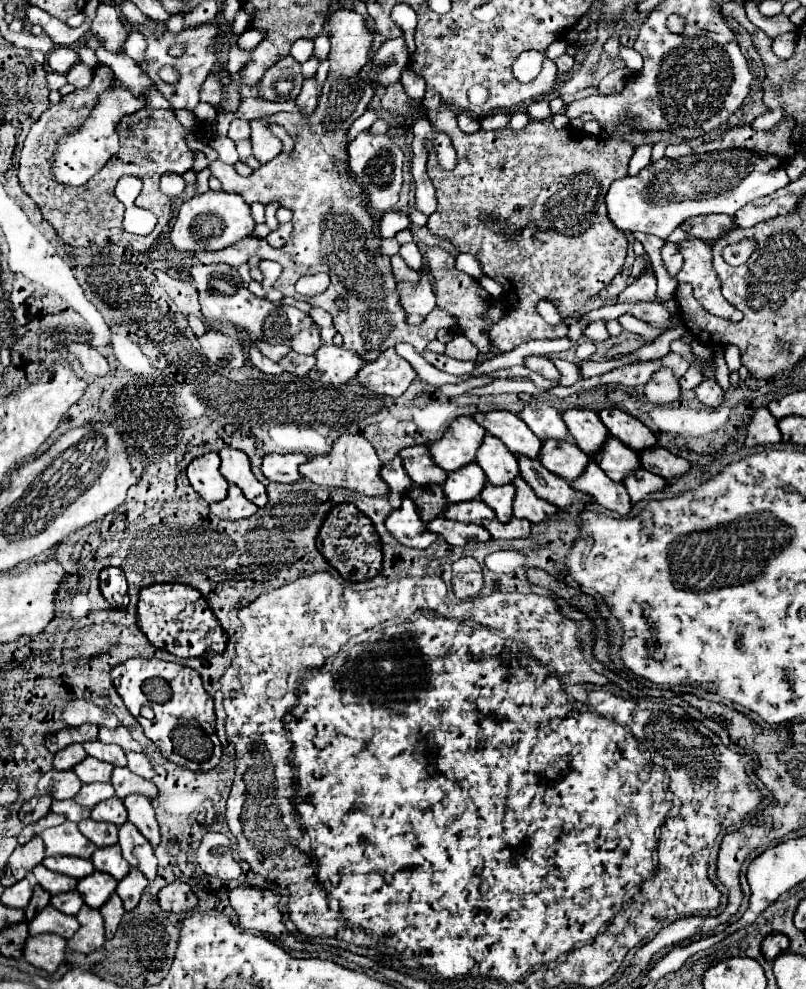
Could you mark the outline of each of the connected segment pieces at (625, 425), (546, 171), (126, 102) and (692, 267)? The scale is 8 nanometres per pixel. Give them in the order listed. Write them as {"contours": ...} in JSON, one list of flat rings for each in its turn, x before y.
{"contours":[[[604,409,598,413,602,423,606,425,608,433,616,439,620,439,626,447,634,449,636,453,642,453,646,449,654,449,658,445,656,435,642,425,638,419,630,417,628,413,620,409]],[[426,90,424,95,424,105,430,109,428,113,428,119,432,121,432,125,438,129,438,131,444,131,452,137,452,143,454,143,454,149,458,153,458,165,454,171,444,171,440,169,438,165,434,165,434,147,432,143,426,139,426,149,428,149,428,177,432,179,434,183,434,189,436,189,436,199,438,199,438,209,428,217,428,229,444,239,450,239,458,251,462,253,470,253,474,255,480,263,482,263,482,271,484,275,496,279,502,287,504,287,504,299,506,303,510,303,510,309,504,313,504,317,492,325,490,329,490,341,492,345,500,351,500,353,506,353,506,351,512,351,516,345,520,345,522,341,530,341,530,339,560,339,560,337,566,337,568,333,568,325,548,325,544,323,544,319,536,313,534,305,538,299,556,299,560,303,558,311,562,317,570,317,574,315,576,311,580,311,584,307,584,303,594,297,596,293,600,293,606,285,610,285,610,281,622,271,622,265,624,265,624,257,626,257,626,247,628,247,628,241,624,237,622,231,616,231,614,225,610,225,610,219,606,217,606,203,604,203,604,195,606,195,606,189,610,187,612,181,620,179,620,177,626,177,626,171,628,171,628,161,630,161,634,147,632,143,621,140,604,140,598,139,598,137,590,137,586,135,584,131,572,131,572,129,554,129,550,125,550,121,528,121,530,127,522,129,522,131,512,131,508,127,504,129,498,129,498,131,476,131,472,135,468,133,462,133,458,123,456,123,456,115,450,113,450,109,447,105,442,103,442,99,439,93,433,90]],[[116,81,112,93,108,93,106,97,100,97,98,105,94,107,94,111,90,113,86,123,76,133,60,139,60,147,54,153,54,177,56,177,56,181,60,181,64,185,72,185,72,187,84,185,118,151,120,143,118,143,116,123,124,115,130,115,142,107,144,107,144,101,134,97,130,91,124,89,124,85,120,81]],[[694,237,680,243,680,253,684,257,684,265,676,275,678,283,690,283,694,289,694,297,710,311,728,321,740,321,742,313,732,307,722,291,720,281,712,269,712,247,706,241,698,241]]]}

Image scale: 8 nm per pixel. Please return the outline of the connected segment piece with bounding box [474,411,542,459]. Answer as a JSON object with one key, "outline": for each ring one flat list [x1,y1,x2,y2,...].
{"outline":[[510,411,476,413,474,421,482,425,490,435,498,437,514,455,526,455,538,459,542,441,530,431,530,427]]}

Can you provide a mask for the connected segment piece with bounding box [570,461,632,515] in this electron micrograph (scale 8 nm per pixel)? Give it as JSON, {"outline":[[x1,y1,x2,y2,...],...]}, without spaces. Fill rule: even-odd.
{"outline":[[590,461,586,467,586,473,582,473,582,477,578,477,578,481,572,481,570,485,576,491,592,495,596,499,596,503,608,511,616,511,618,515,630,513,632,503,626,493,626,487,622,483,610,481,606,477,606,473,602,473,602,469,596,461]]}

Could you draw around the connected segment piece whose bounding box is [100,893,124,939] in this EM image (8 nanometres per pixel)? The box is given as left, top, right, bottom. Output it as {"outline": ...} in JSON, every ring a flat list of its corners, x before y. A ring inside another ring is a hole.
{"outline":[[114,893,110,897,110,901,106,901,106,905,102,905,100,909,102,917,104,917,104,925,106,925,106,939,112,939,114,933,116,933,116,927,124,915,124,905,122,905,122,899]]}

